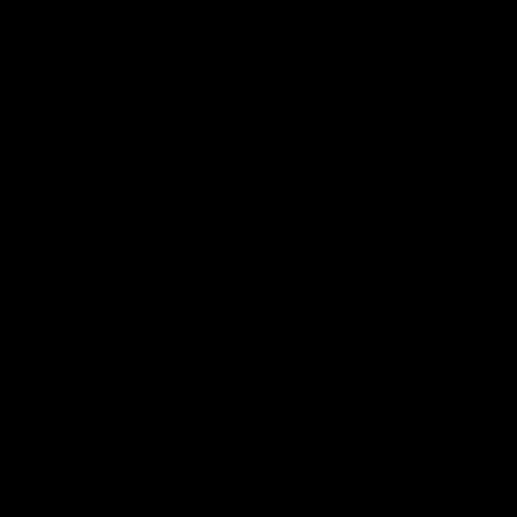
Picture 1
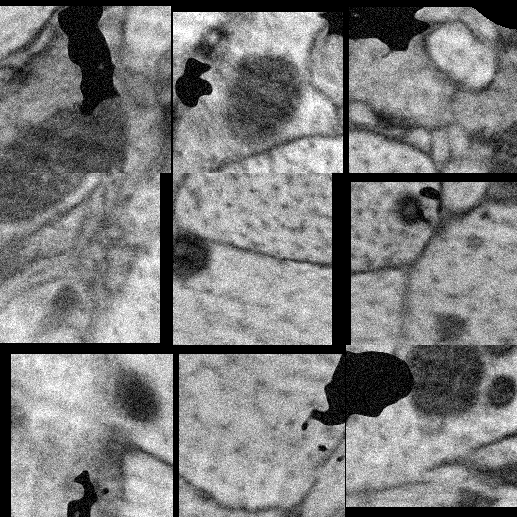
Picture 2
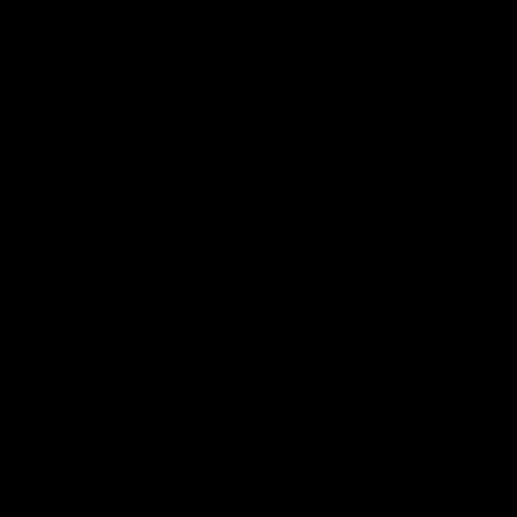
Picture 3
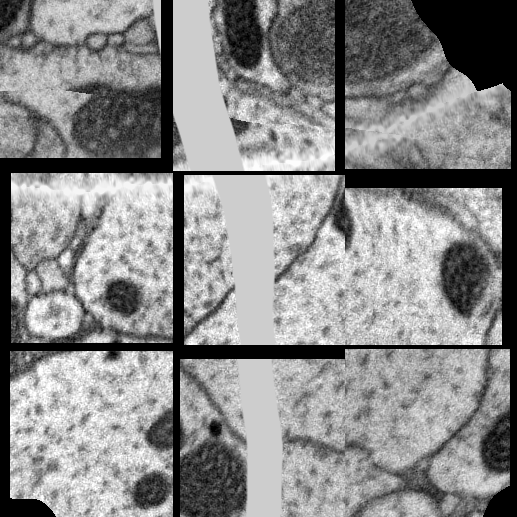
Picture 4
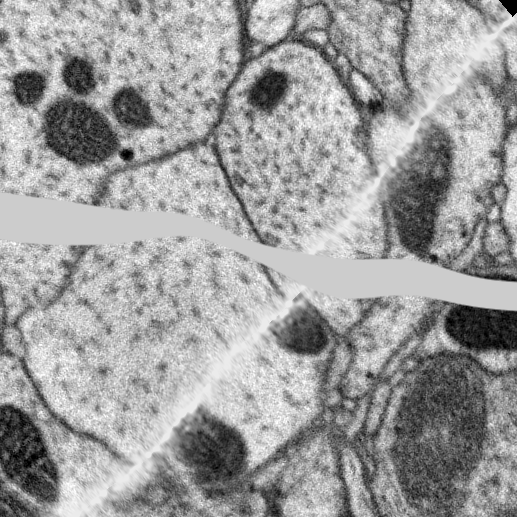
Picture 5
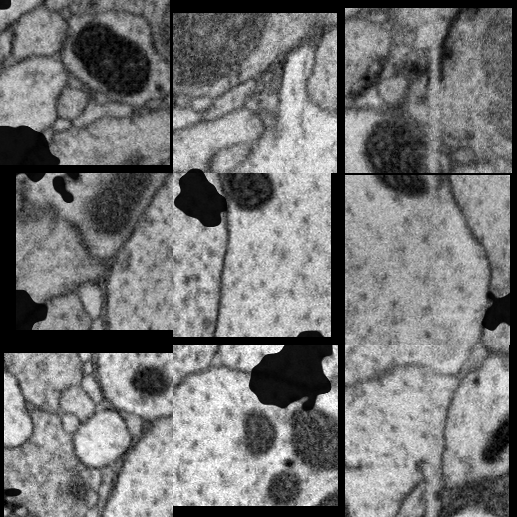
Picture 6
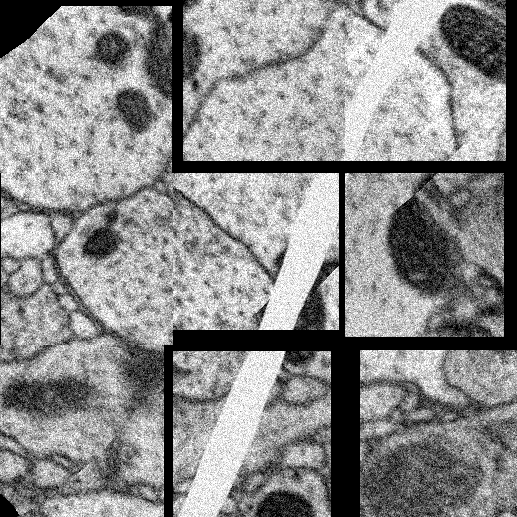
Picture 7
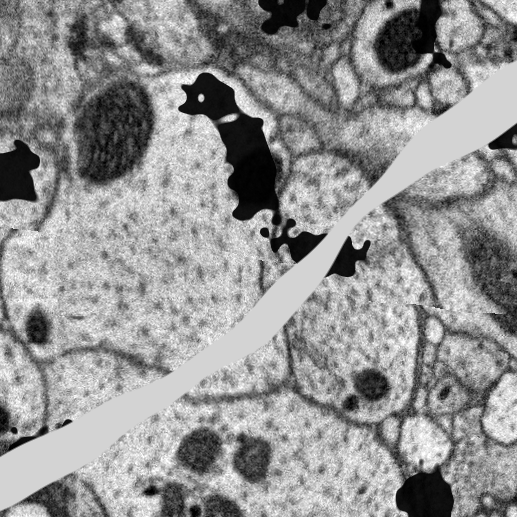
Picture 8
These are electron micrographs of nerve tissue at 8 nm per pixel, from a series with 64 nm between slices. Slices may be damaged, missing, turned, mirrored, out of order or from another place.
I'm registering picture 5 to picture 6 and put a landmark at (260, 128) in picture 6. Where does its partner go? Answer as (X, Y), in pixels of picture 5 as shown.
(343, 394)

